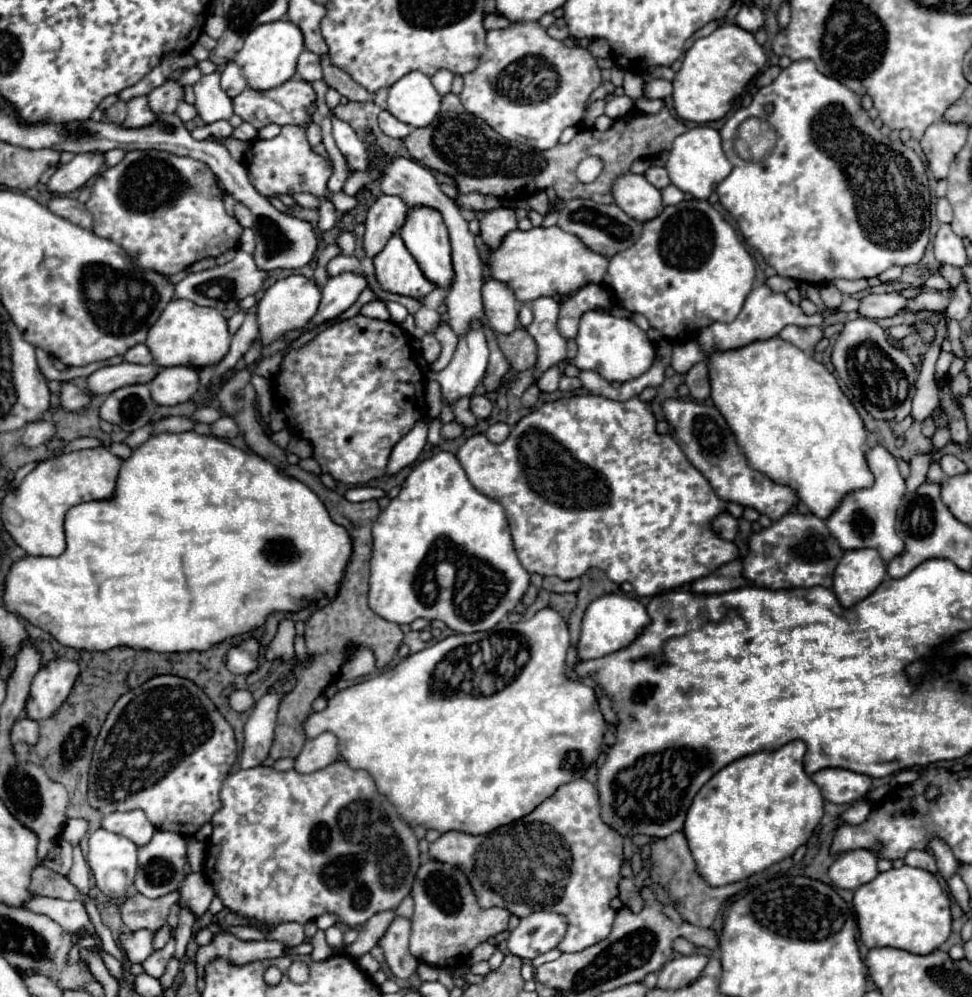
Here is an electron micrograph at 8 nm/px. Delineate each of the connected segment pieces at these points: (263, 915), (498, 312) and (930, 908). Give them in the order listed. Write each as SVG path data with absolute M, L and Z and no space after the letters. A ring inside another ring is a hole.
M336 761L336 763L332 763L320 771L310 773L310 775L302 775L294 769L276 771L274 767L264 767L264 765L248 769L248 771L240 769L224 781L222 791L220 791L220 801L222 801L222 807L212 817L214 831L212 831L212 837L208 841L208 857L206 857L204 875L210 879L212 887L216 889L216 895L222 899L222 903L240 915L278 925L282 921L306 923L306 921L314 921L322 913L336 913L340 917L340 921L346 923L348 927L360 927L374 913L380 913L386 909L396 909L398 903L412 889L412 883L414 883L414 877L416 877L416 871L420 865L418 839L414 837L412 827L400 819L394 805L384 795L380 795L376 791L376 783L374 783L372 775L368 775L368 771L350 769L346 765L346 761Z
M490 275L484 277L482 301L488 325L494 329L494 333L512 333L518 327L520 301L514 297L508 285L492 279Z
M902 865L900 869L890 869L884 873L878 873L878 877L862 887L856 889L854 893L854 909L856 909L856 917L858 917L858 929L860 929L860 941L868 947L896 947L896 949L904 949L908 953L916 953L916 955L928 955L932 951L936 951L950 935L950 923L952 923L952 915L950 915L950 901L944 895L938 879L918 867L908 867Z

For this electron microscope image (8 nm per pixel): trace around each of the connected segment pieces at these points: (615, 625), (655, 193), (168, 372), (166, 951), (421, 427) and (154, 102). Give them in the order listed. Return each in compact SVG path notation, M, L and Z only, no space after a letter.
M604 595L594 599L582 619L582 631L578 641L578 657L582 661L598 659L610 653L616 653L624 647L628 647L640 633L650 625L650 617L646 613L646 607L632 597L626 595Z
M628 173L626 177L618 177L614 185L614 199L626 215L642 223L658 217L664 209L660 189L654 189L644 175Z
M166 367L150 381L152 397L158 405L178 405L196 395L200 389L194 367Z
M174 937L168 939L168 943L164 945L164 949L154 951L154 953L142 963L142 967L144 967L144 971L146 971L150 977L160 979L160 977L164 975L166 963L168 963L168 959L170 959L172 955L174 955Z
M420 419L420 421L394 445L394 449L392 449L392 453L390 453L390 459L388 459L388 469L386 469L388 475L398 473L400 469L412 465L412 463L418 459L422 447L426 445L428 423L430 423L430 419Z
M166 81L164 85L156 87L148 99L154 113L176 113L178 103L184 99L184 87L178 81Z

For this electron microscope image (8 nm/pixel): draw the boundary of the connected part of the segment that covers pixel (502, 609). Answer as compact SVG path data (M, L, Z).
M440 451L424 461L420 461L412 471L410 475L404 479L402 483L402 489L398 493L396 499L392 499L388 503L386 509L382 509L382 513L378 515L374 527L372 527L372 557L370 557L370 591L368 591L368 605L374 613L378 613L380 617L384 617L386 621L392 621L392 623L412 623L414 619L422 617L426 621L434 621L434 619L440 619L444 621L452 631L456 633L476 633L476 631L488 631L492 629L496 623L500 623L522 599L522 595L526 593L530 585L530 573L520 565L518 561L518 555L514 551L514 545L512 545L512 537L510 537L510 529L508 529L508 523L506 523L506 517L504 517L504 509L498 501L482 495L480 491L476 491L472 487L472 483L468 481L460 461L456 459L454 453L446 453L446 451Z

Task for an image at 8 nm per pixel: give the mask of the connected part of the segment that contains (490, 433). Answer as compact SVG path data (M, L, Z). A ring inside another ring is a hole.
M494 423L494 425L486 431L486 437L488 437L492 443L502 443L502 441L506 441L508 433L510 433L510 427L508 427L506 423Z

